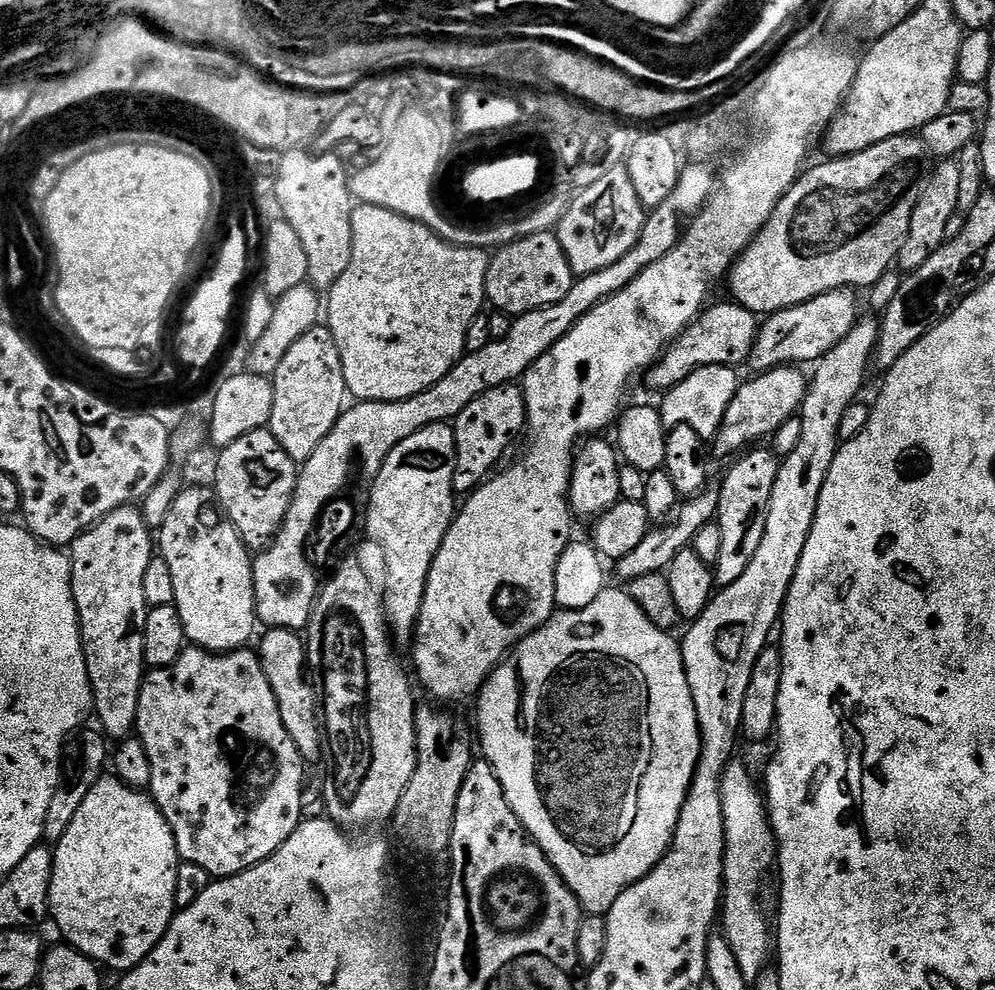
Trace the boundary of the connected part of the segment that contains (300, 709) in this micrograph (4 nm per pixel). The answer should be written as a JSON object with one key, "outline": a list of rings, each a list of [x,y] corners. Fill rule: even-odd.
{"outline":[[[268,628],[265,633],[264,637],[263,635],[259,637],[261,640],[258,655],[260,665],[263,666],[266,678],[270,682],[270,690],[274,690],[278,714],[282,714],[282,726],[286,726],[286,734],[294,738],[294,746],[298,746],[300,757],[305,762],[321,759],[322,720],[318,715],[317,693],[315,696],[311,686],[308,685],[305,637],[291,628]]]}

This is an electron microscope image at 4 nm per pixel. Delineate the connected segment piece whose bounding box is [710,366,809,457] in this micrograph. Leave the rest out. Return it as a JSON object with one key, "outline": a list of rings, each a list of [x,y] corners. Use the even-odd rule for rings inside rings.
{"outline":[[[796,366],[771,368],[768,372],[753,375],[753,380],[748,380],[745,384],[743,381],[734,394],[734,402],[726,406],[726,418],[722,418],[722,426],[710,444],[711,455],[735,457],[767,441],[788,419],[795,417],[804,401],[809,381],[809,377],[803,376],[800,371]]]}

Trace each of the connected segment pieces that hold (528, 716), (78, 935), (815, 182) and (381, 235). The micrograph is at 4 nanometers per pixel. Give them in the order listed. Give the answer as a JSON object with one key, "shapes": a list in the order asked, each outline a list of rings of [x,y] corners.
{"shapes":[[[[605,587],[602,594],[598,594],[598,598],[594,598],[594,602],[590,602],[590,606],[586,606],[582,610],[557,610],[553,612],[552,617],[538,629],[521,640],[515,648],[512,649],[510,655],[503,660],[499,666],[493,671],[491,676],[485,682],[484,687],[478,693],[476,704],[476,724],[480,727],[480,744],[484,747],[483,759],[491,764],[493,770],[498,774],[498,782],[502,782],[502,790],[508,799],[508,805],[514,810],[516,817],[522,822],[524,831],[536,841],[536,844],[546,854],[546,858],[558,870],[558,874],[566,882],[566,886],[576,896],[576,901],[580,903],[581,909],[585,913],[594,916],[604,916],[614,906],[614,902],[618,898],[618,894],[622,894],[624,888],[630,887],[634,882],[638,882],[642,878],[646,878],[646,874],[650,874],[650,870],[654,870],[654,866],[658,866],[658,862],[667,854],[668,848],[672,845],[672,839],[676,833],[678,826],[678,814],[684,805],[684,799],[688,793],[688,787],[692,781],[692,775],[696,769],[696,763],[700,757],[700,727],[698,726],[698,714],[694,710],[694,698],[690,694],[690,682],[686,682],[686,670],[684,669],[684,659],[680,653],[680,644],[675,635],[664,632],[658,626],[654,626],[654,622],[650,622],[650,618],[646,618],[646,614],[642,614],[642,610],[638,610],[638,602],[634,602],[634,598],[630,598],[627,591],[623,587],[612,588]]],[[[115,774],[101,776],[90,794],[86,794],[78,814],[74,814],[70,830],[55,841],[52,857],[54,874],[50,878],[48,910],[51,923],[56,923],[57,930],[65,936],[61,937],[97,965],[113,968],[116,974],[138,967],[150,950],[158,946],[178,911],[176,887],[180,884],[182,869],[180,851],[155,800],[147,791],[126,786]]],[[[909,134],[886,138],[886,142],[878,142],[858,154],[825,159],[825,164],[814,165],[815,163],[813,163],[811,167],[801,172],[796,185],[778,202],[778,206],[772,217],[766,222],[766,226],[762,226],[760,233],[748,243],[747,250],[736,259],[732,271],[726,277],[726,285],[728,284],[729,290],[732,291],[731,299],[746,310],[755,312],[757,317],[767,318],[773,312],[781,312],[790,306],[798,306],[802,302],[810,302],[810,298],[818,298],[818,294],[826,294],[830,290],[838,290],[839,288],[861,290],[860,288],[874,287],[887,274],[888,267],[891,264],[893,267],[897,263],[902,250],[902,242],[906,242],[906,234],[910,230],[910,214],[914,214],[914,206],[918,206],[918,198],[930,175],[928,160],[930,161],[930,153],[925,148],[923,139],[919,135]]],[[[357,203],[352,209],[352,257],[346,266],[346,272],[334,286],[326,292],[326,326],[334,338],[334,346],[338,346],[338,354],[342,362],[342,378],[346,378],[348,396],[353,401],[366,400],[405,400],[422,394],[430,386],[434,386],[447,372],[465,355],[466,330],[470,330],[470,322],[481,315],[485,307],[486,274],[490,256],[483,248],[461,248],[458,244],[450,244],[443,240],[437,232],[421,224],[419,220],[412,220],[409,216],[402,216],[399,212],[392,212],[386,206],[379,204]]]]}

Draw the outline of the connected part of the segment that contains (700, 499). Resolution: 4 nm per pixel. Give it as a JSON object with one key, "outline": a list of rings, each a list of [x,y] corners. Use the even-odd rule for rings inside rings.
{"outline":[[[709,486],[702,489],[696,496],[687,497],[667,520],[659,526],[649,527],[646,538],[642,538],[642,543],[635,550],[630,550],[630,554],[615,561],[614,568],[623,579],[622,581],[629,582],[634,578],[642,578],[645,574],[667,573],[679,552],[691,545],[694,534],[698,534],[702,526],[715,521],[719,505],[720,489],[716,486]]]}

